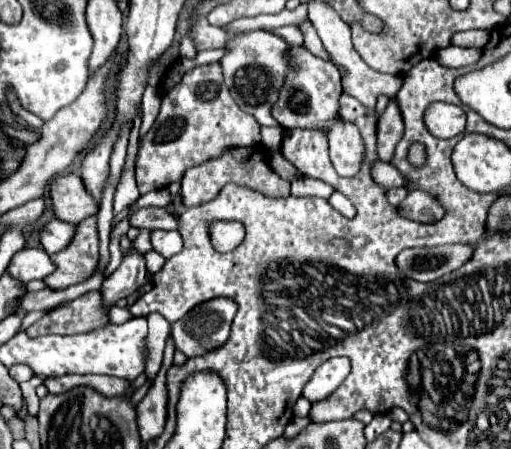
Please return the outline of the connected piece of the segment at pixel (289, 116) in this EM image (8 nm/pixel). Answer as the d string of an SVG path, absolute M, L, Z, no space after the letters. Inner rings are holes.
M290 49L288 59L288 75L286 83L282 85L278 103L272 107L274 119L284 129L294 127L312 127L327 132L329 149L332 151L332 164L336 173L344 177L352 177L360 169L364 143L358 133L358 129L352 123L346 123L338 115L338 97L342 95L342 83L340 73L330 61L322 61L314 57L308 49Z

